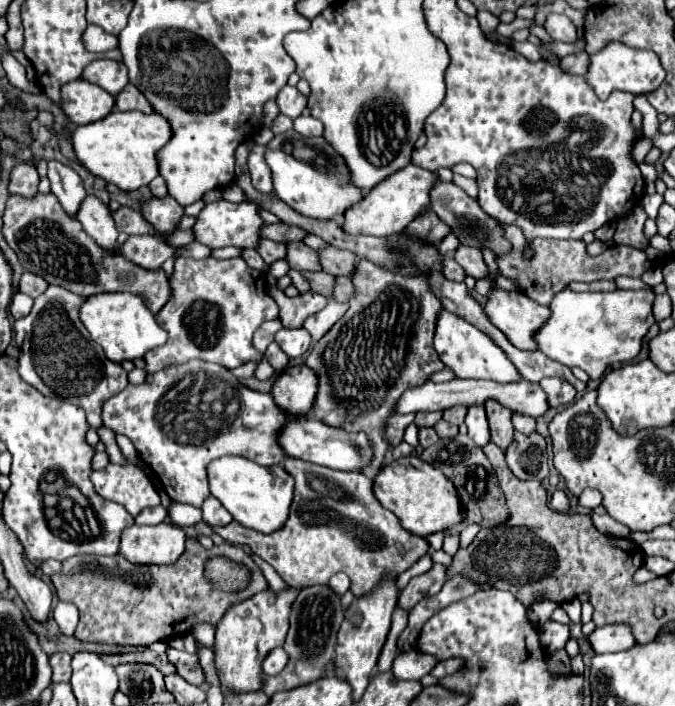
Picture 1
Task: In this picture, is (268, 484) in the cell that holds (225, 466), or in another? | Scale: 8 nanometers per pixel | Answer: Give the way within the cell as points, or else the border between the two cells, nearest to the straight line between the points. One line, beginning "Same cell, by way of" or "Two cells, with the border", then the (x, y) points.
Same cell, by way of (264, 480)

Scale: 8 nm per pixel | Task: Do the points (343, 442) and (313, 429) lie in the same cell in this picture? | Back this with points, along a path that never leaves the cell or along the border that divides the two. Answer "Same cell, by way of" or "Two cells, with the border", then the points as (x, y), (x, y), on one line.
Same cell, by way of (330, 433)

